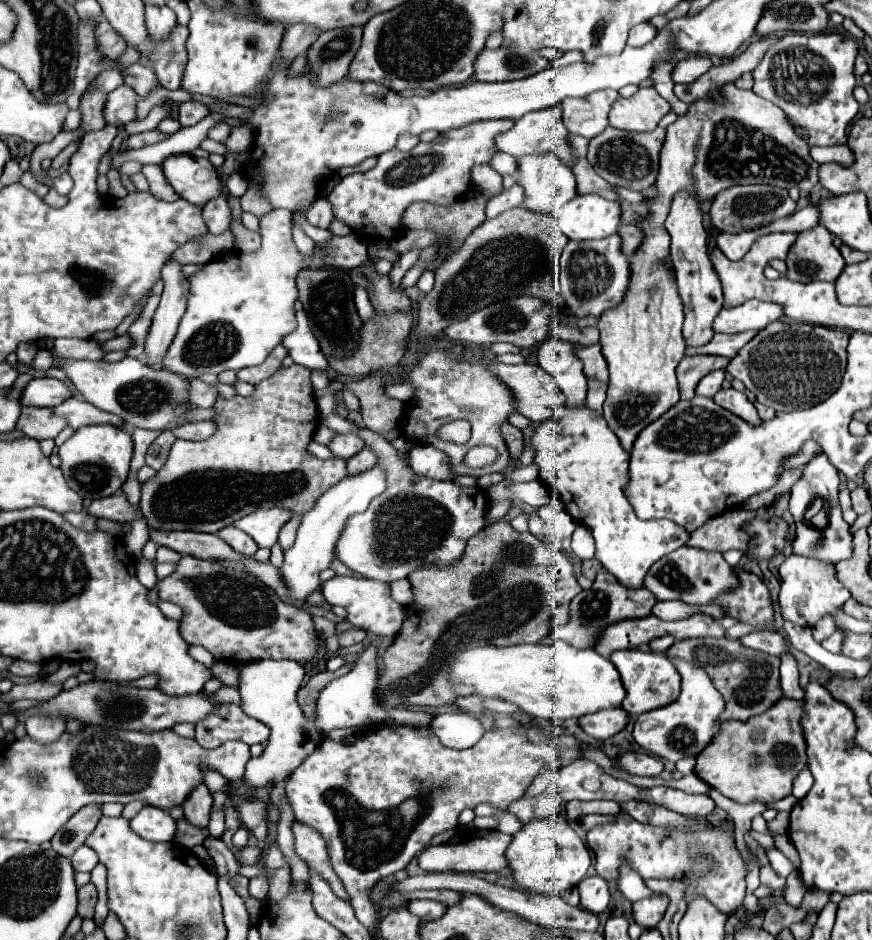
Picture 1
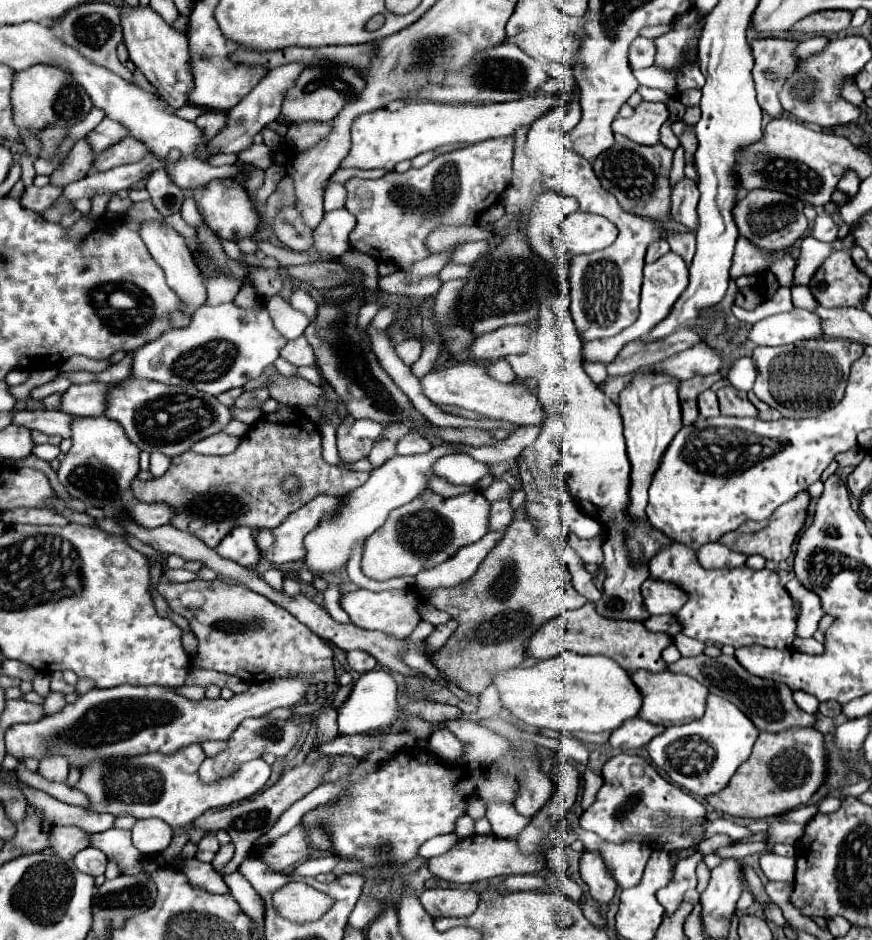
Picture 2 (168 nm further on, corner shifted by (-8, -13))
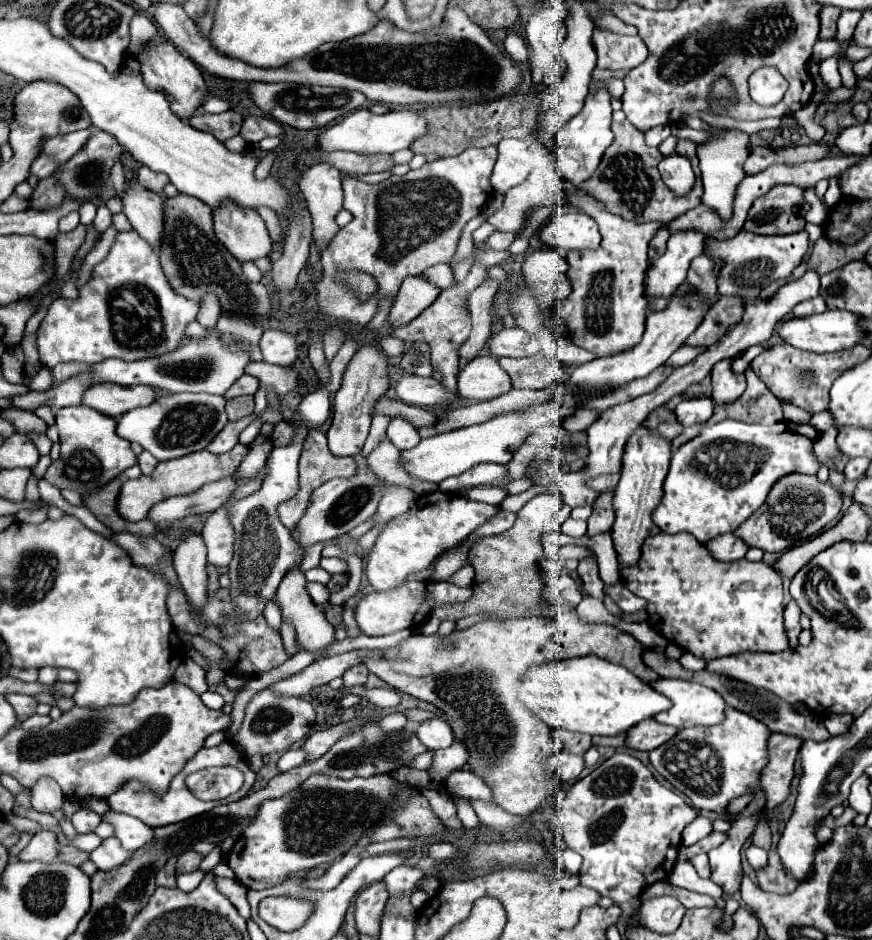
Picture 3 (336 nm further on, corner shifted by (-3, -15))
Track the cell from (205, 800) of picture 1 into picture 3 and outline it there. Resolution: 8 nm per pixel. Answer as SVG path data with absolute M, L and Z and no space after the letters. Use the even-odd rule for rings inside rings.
M186 851L184 855L178 857L178 863L176 863L176 875L178 875L178 873L196 871L202 859L204 859L204 857L202 857L200 853L196 853L196 851Z

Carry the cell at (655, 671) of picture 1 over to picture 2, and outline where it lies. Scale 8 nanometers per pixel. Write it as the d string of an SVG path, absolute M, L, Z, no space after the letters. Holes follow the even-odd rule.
M633 671L629 673L631 681L635 683L635 687L639 689L641 693L641 699L643 699L643 705L639 709L639 717L653 723L653 725L681 725L681 723L689 723L693 719L699 719L705 711L705 697L707 697L707 689L687 677L687 675L677 675L677 673L671 673L671 671L663 671L663 673L651 673L651 671Z

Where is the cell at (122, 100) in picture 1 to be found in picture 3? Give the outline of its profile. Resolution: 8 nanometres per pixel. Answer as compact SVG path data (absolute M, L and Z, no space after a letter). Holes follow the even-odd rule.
M84 129L84 131L76 131L76 133L66 133L66 135L44 139L40 155L52 155L52 157L58 159L58 163L64 163L76 151L80 151L80 147L88 141L90 135L92 135L92 129Z

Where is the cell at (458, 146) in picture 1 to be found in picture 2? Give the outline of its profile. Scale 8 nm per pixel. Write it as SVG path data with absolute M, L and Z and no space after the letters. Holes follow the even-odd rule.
M513 137L489 139L439 155L421 169L409 169L405 173L389 171L373 181L347 181L345 209L357 217L349 243L377 261L393 263L397 269L425 259L429 255L425 237L437 225L475 225L479 211L487 211L499 201L513 177L513 153Z

